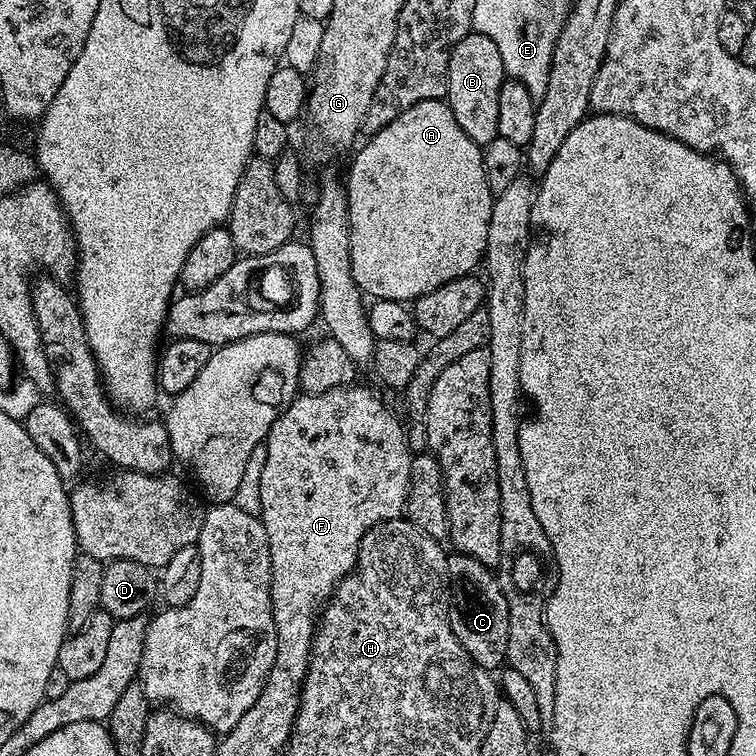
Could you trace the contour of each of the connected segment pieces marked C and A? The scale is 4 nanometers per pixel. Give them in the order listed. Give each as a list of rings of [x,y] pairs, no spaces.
[[[456,552],[448,556],[450,577],[450,603],[448,617],[452,633],[462,642],[466,654],[478,662],[478,666],[496,670],[508,659],[508,607],[500,589],[497,573],[478,558]]]
[[[427,100],[418,102],[418,106],[410,106],[394,122],[382,126],[382,130],[371,133],[364,145],[361,143],[355,149],[356,157],[348,168],[348,221],[350,222],[350,258],[352,259],[352,273],[354,282],[360,287],[365,297],[376,300],[398,300],[414,302],[422,294],[430,294],[430,290],[438,290],[451,280],[459,276],[475,273],[481,267],[484,251],[486,250],[486,230],[490,226],[493,195],[490,186],[486,186],[486,170],[482,170],[482,148],[466,135],[466,130],[458,126],[454,114],[448,109],[444,100]]]

